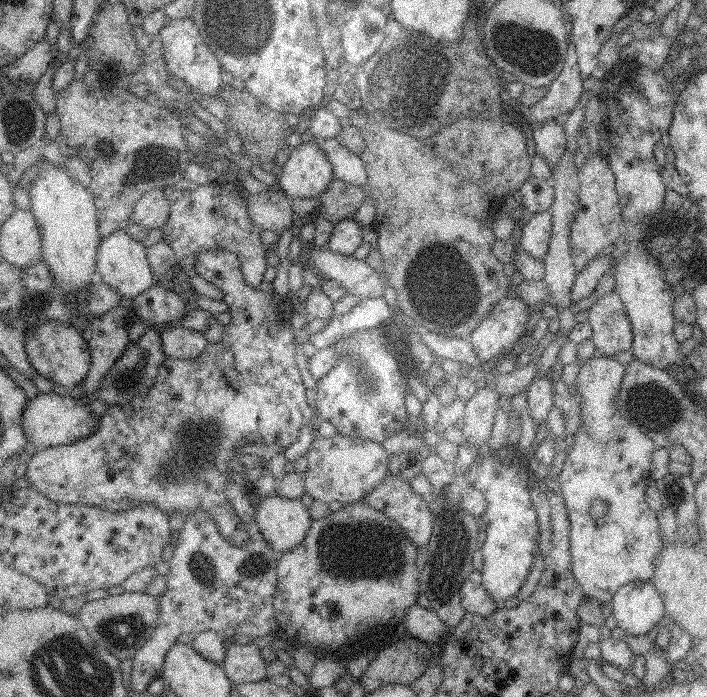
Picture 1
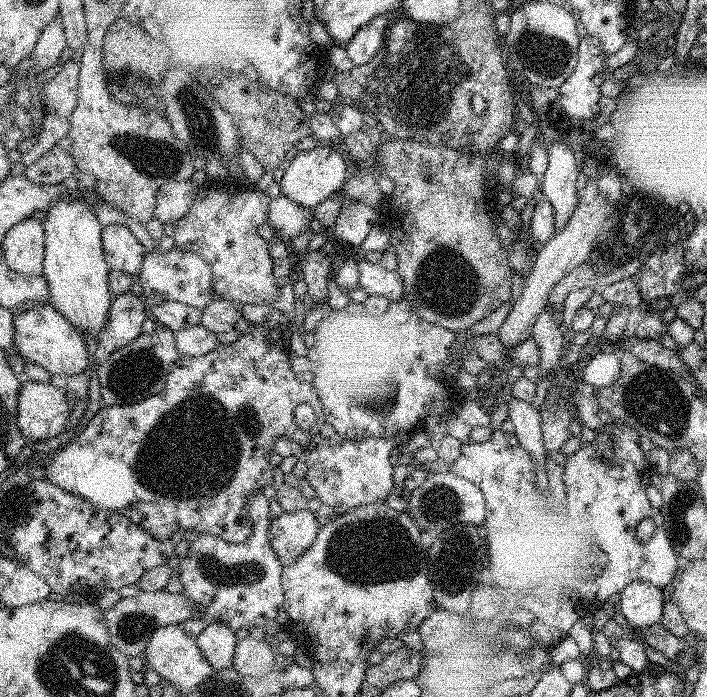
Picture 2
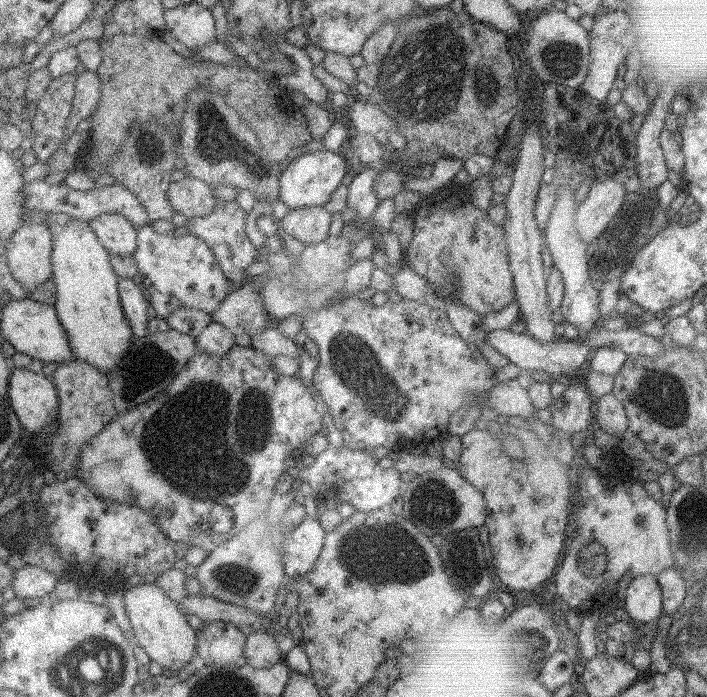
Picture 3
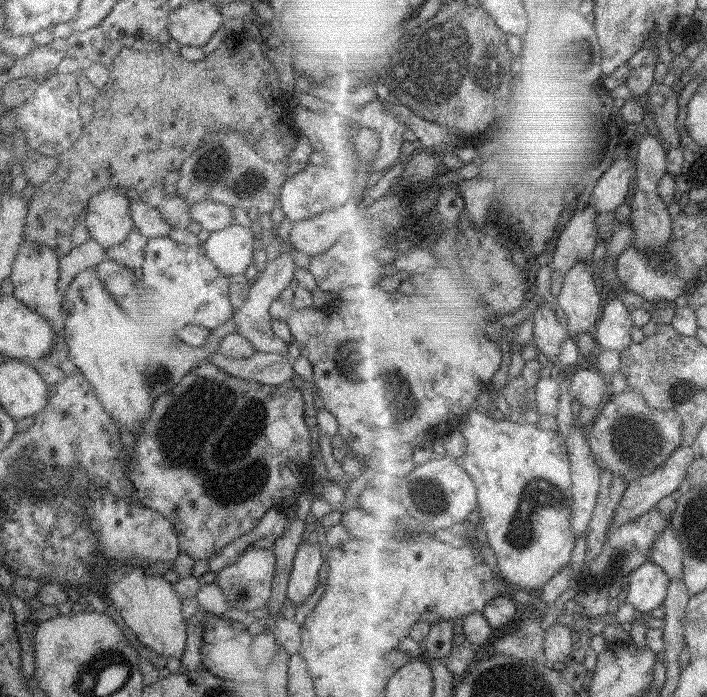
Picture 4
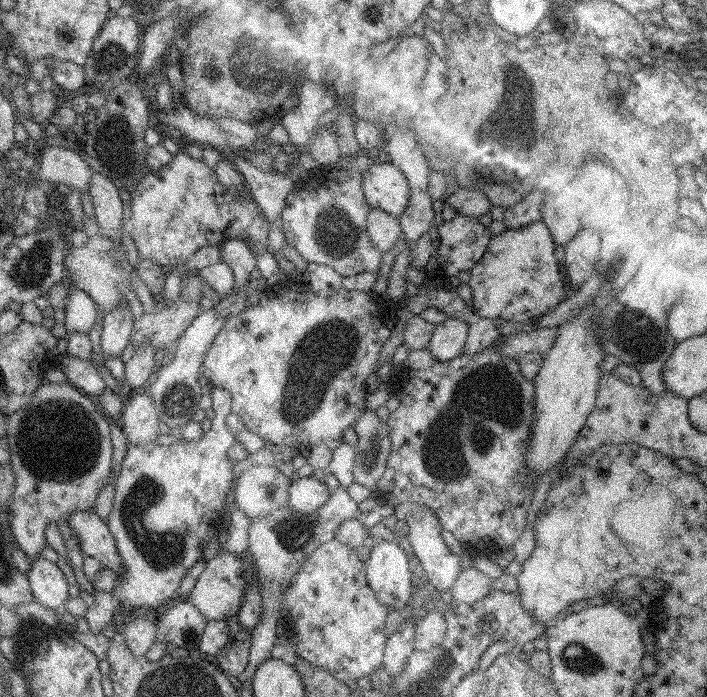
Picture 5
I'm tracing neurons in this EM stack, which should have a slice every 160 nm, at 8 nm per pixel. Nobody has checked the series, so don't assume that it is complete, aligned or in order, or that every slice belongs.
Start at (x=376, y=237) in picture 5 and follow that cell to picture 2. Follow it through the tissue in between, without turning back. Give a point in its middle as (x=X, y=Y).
(x=288, y=219)

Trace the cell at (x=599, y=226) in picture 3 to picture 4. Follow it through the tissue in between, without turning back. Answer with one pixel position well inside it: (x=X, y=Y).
(x=610, y=190)

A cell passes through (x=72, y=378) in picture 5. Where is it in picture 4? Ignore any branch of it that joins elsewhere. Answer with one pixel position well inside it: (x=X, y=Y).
(x=589, y=387)

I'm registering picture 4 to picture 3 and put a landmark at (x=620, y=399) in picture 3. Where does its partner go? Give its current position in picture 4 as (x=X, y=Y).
(x=620, y=391)

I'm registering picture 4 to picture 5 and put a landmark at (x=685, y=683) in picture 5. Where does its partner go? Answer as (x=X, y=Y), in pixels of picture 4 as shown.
(x=14, y=695)

